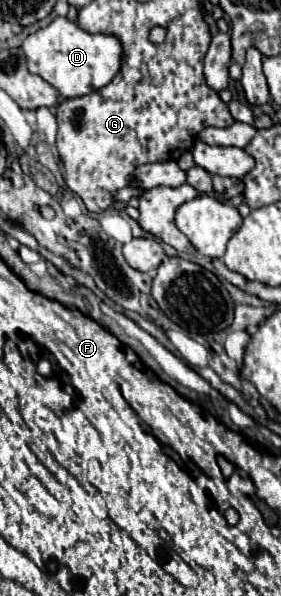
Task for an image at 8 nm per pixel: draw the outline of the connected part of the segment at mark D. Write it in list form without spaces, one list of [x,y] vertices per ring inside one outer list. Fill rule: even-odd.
[[[67,17],[53,19],[45,29],[25,37],[21,49],[27,55],[29,73],[43,77],[61,97],[83,97],[105,87],[121,65],[121,43],[113,35],[91,35],[71,23]]]

